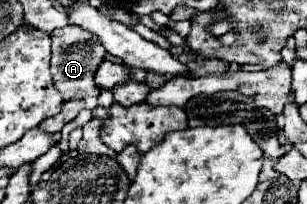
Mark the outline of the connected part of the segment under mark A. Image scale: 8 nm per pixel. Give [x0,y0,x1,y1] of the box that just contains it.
[51,26,105,110]

